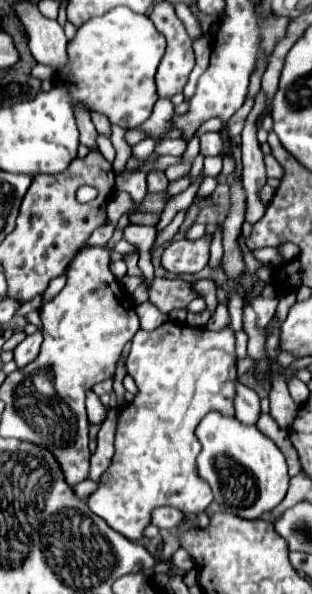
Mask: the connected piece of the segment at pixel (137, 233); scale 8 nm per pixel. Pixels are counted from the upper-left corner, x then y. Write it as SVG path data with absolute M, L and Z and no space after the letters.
M129 223L125 229L123 229L123 239L133 243L139 253L141 253L141 261L147 261L147 253L149 253L149 247L153 245L155 241L155 225L135 225L135 223Z

